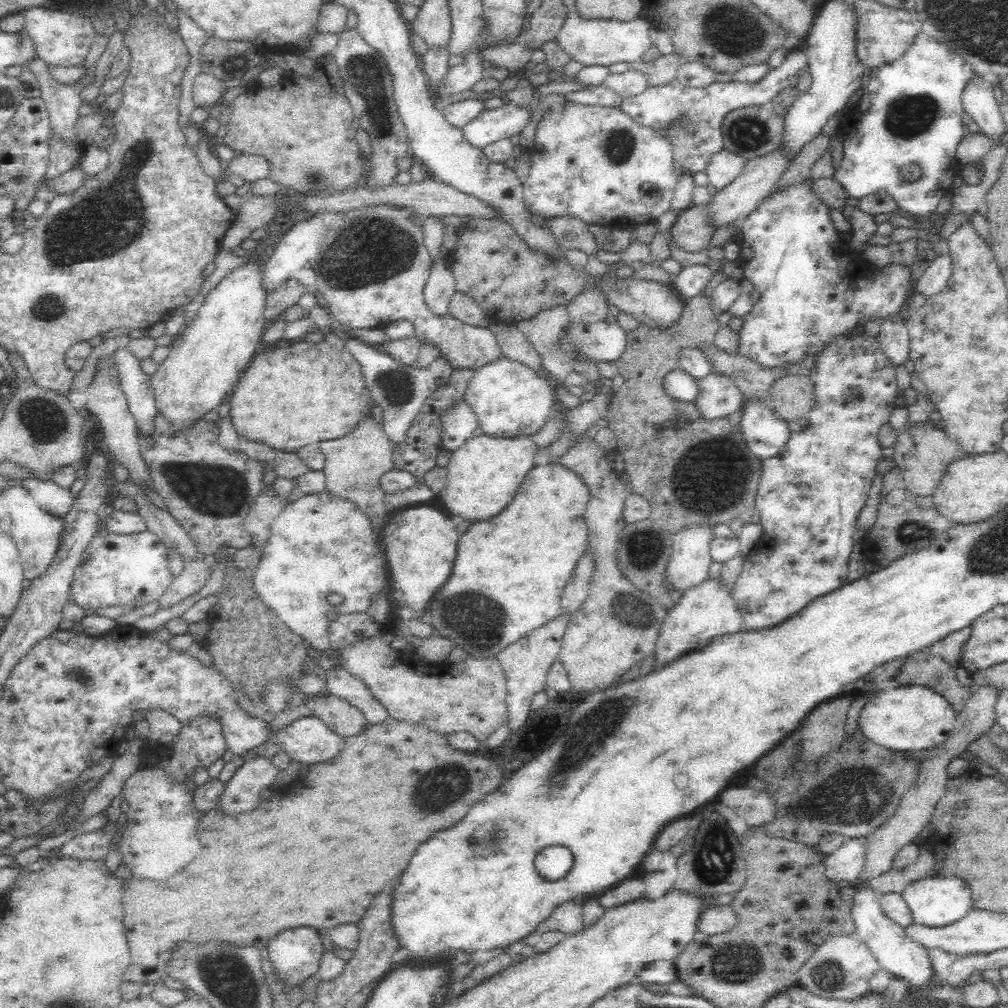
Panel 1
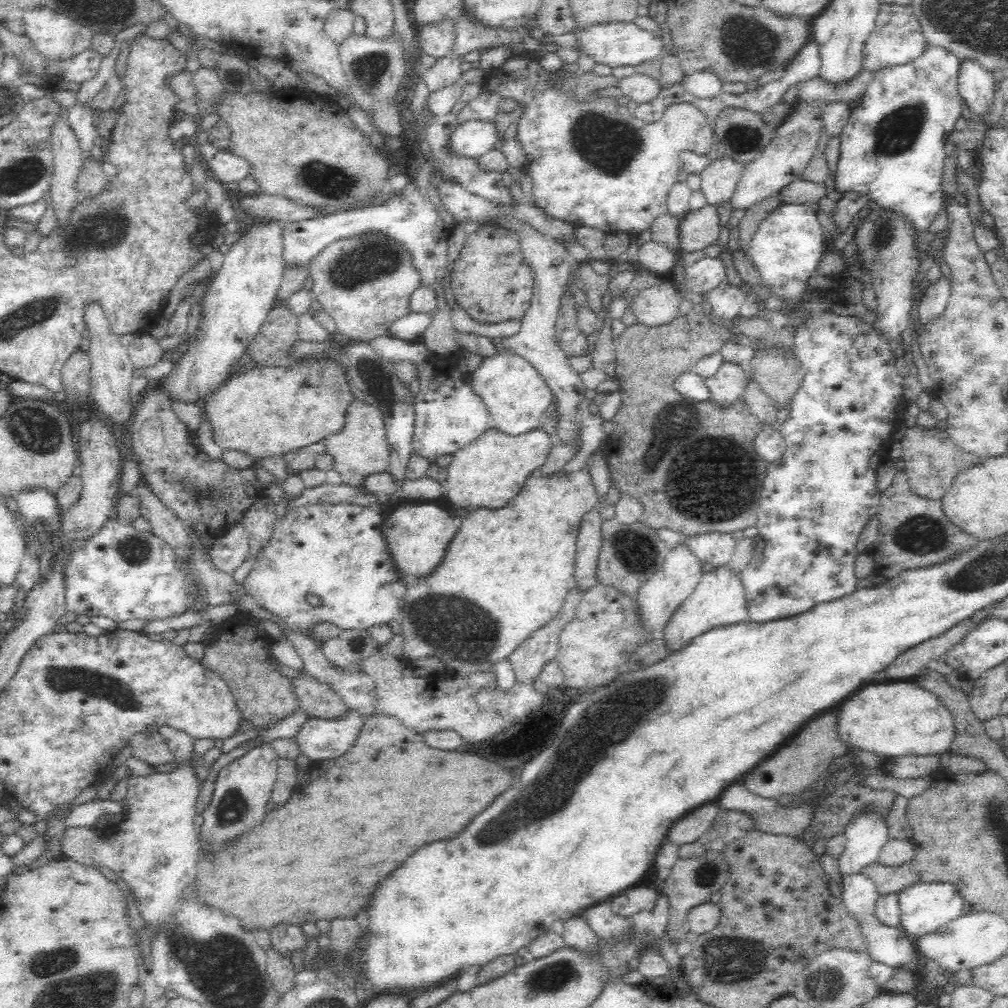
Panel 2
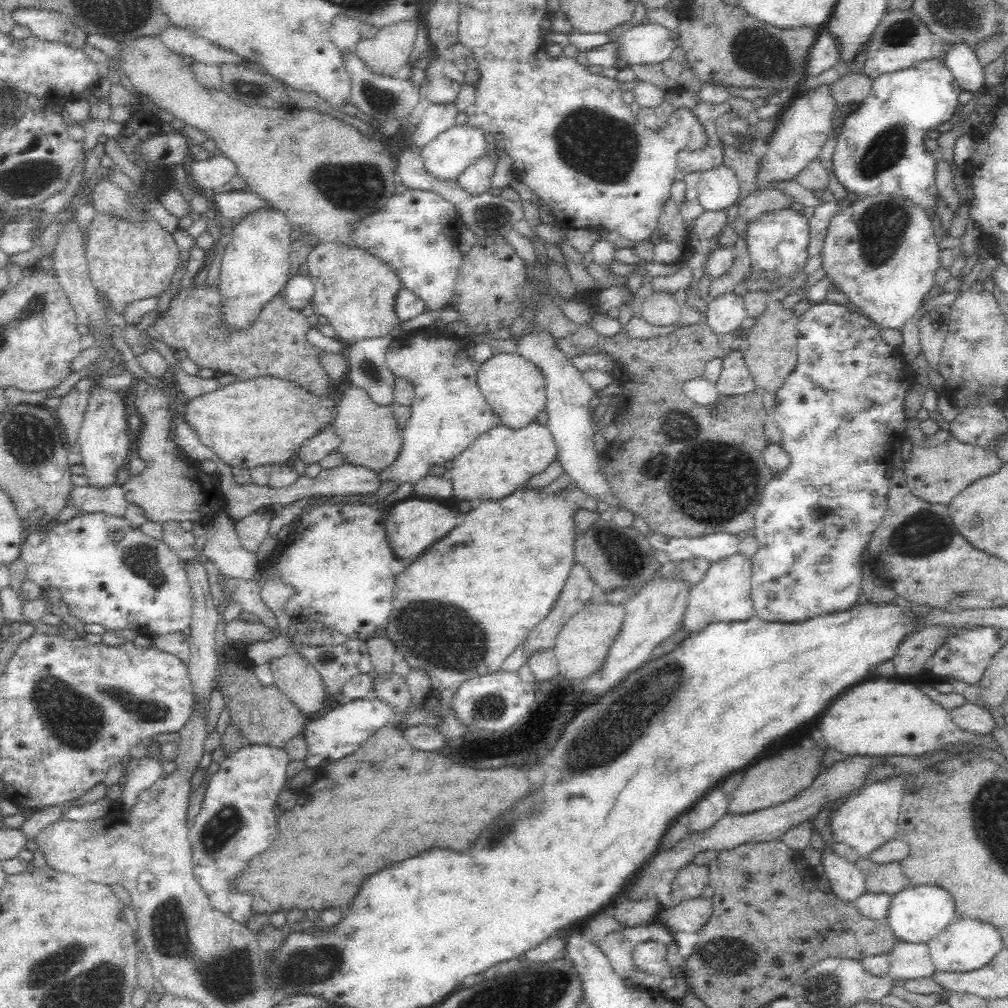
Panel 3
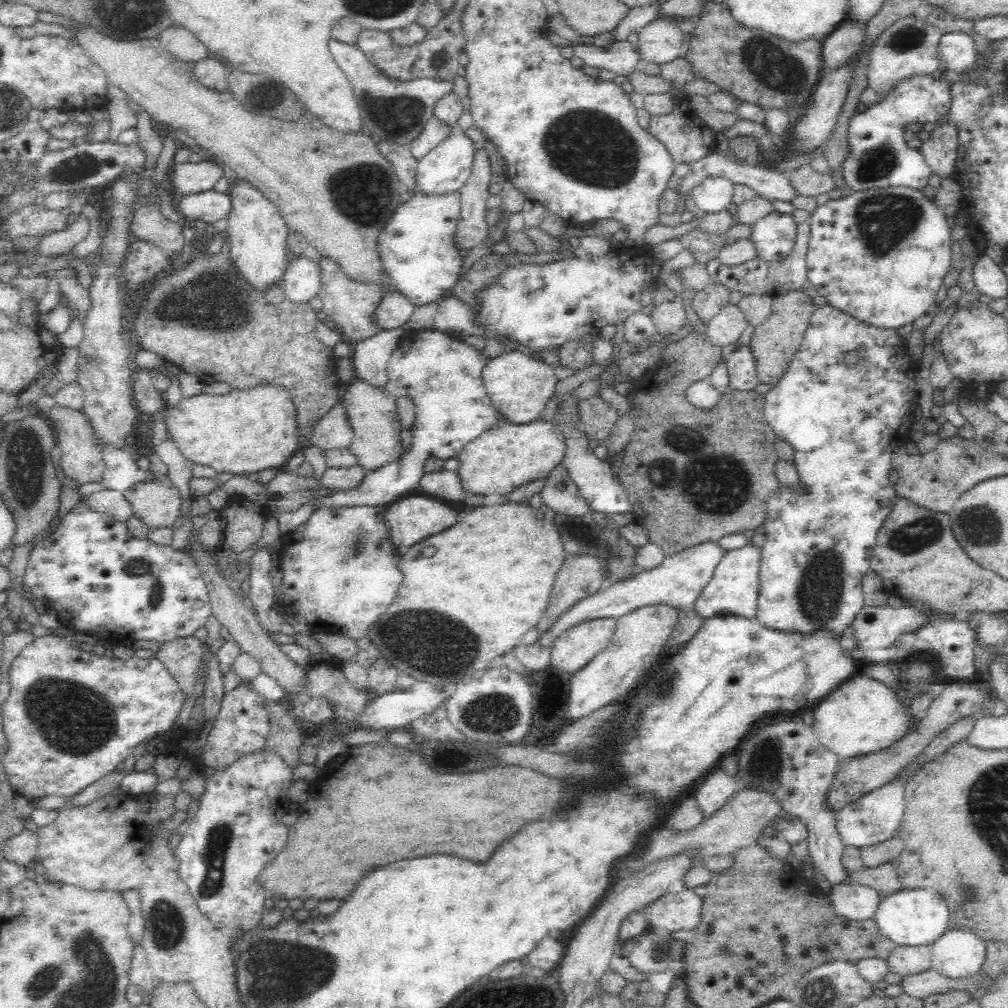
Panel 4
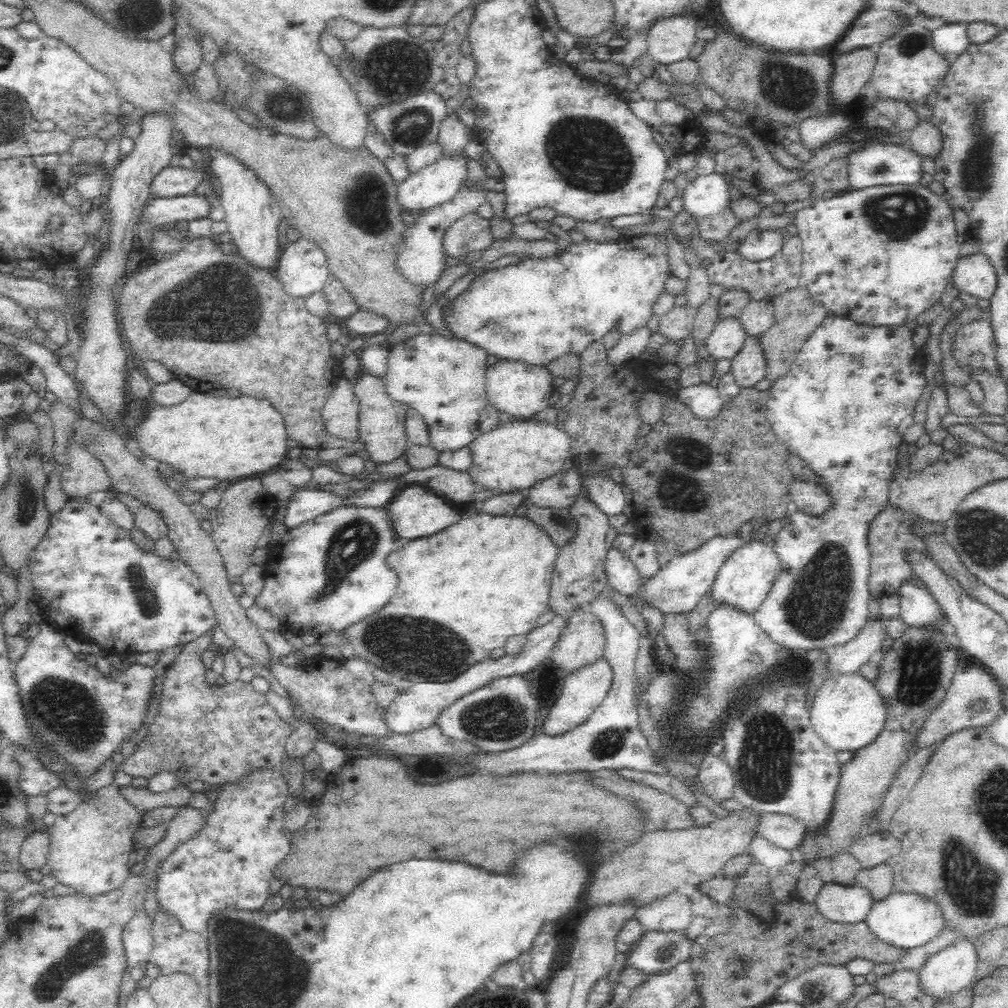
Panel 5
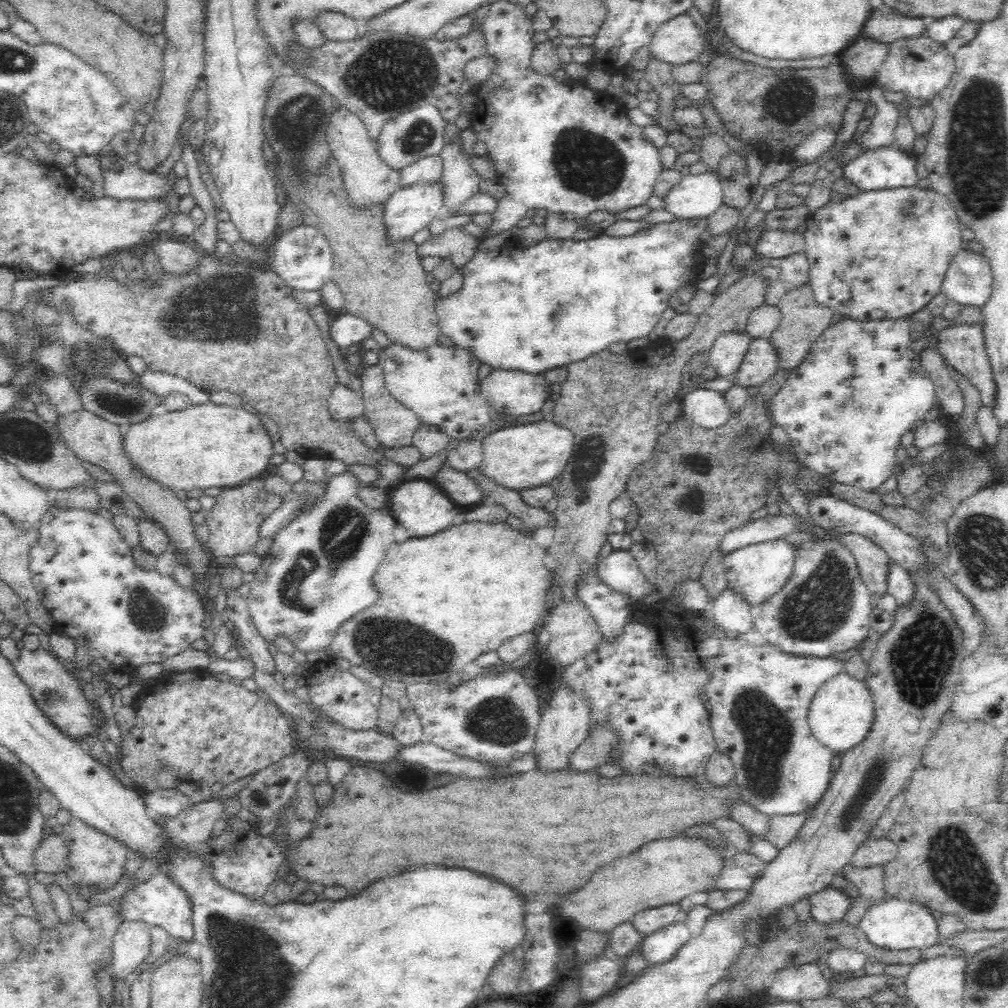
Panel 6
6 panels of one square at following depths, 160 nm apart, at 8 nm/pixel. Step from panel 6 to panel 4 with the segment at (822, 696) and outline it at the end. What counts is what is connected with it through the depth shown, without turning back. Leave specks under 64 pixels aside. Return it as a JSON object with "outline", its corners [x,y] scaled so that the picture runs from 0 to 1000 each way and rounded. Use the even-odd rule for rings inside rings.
{"outline":[[[856,667],[833,679],[806,702],[807,725],[813,738],[826,746],[832,754],[861,749],[885,740],[905,726],[913,717],[911,708],[905,708],[903,697],[893,693],[892,688]]]}

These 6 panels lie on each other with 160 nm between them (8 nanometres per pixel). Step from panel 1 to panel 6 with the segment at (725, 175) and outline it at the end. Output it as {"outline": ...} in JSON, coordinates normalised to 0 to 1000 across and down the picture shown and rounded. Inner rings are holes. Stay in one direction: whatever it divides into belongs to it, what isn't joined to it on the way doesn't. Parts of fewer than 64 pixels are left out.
{"outline":[[[710,170],[679,174],[659,194],[658,206],[673,217],[699,217],[717,203],[718,186]]]}

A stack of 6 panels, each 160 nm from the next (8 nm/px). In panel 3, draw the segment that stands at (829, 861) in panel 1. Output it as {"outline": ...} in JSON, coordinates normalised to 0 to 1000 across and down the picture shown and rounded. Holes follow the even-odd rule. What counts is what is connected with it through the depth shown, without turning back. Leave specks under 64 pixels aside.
{"outline":[[[892,769],[881,776],[858,779],[853,786],[843,789],[824,813],[827,835],[839,836],[853,852],[862,852],[864,846],[888,830],[893,793],[897,788],[897,770]]]}

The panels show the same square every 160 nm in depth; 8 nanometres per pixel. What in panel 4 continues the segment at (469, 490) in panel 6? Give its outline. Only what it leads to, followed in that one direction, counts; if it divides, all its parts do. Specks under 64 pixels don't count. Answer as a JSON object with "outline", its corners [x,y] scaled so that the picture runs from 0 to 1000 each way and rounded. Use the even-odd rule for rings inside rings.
{"outline":[[[432,467],[422,469],[415,480],[417,488],[427,490],[427,492],[440,494],[440,496],[454,497],[459,495],[460,486],[457,483],[452,468]]]}

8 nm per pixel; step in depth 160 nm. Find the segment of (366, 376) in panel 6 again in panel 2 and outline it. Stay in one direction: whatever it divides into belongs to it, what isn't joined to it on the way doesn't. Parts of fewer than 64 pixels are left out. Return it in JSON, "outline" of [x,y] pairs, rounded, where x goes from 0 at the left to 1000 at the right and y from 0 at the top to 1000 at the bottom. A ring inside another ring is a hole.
{"outline":[[[353,397],[344,407],[343,423],[335,431],[323,433],[319,438],[322,448],[330,455],[328,471],[332,478],[336,477],[363,490],[366,486],[361,483],[361,476],[365,472],[385,467],[388,448],[385,444],[384,435],[382,434],[381,418],[378,409],[371,403]]]}

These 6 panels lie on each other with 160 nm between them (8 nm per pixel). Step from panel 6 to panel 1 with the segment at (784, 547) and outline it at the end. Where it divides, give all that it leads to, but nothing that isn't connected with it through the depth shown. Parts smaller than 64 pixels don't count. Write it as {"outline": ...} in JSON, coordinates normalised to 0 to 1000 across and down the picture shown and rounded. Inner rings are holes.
{"outline":[[[698,575],[696,579],[684,583],[678,588],[675,598],[663,607],[653,633],[650,637],[650,644],[648,645],[648,654],[651,663],[662,662],[663,659],[670,658],[671,655],[677,651],[685,650],[688,646],[693,646],[694,643],[700,643],[710,631],[728,630],[735,626],[736,612],[730,606],[730,600],[724,591],[724,582],[716,578],[716,575],[710,577],[709,575]]]}

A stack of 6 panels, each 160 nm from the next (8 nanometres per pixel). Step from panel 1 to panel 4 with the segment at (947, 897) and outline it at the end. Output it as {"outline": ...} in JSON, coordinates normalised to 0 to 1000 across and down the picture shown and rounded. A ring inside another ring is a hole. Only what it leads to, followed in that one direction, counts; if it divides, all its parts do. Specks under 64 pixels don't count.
{"outline":[[[894,882],[879,888],[873,895],[867,913],[875,927],[891,938],[923,938],[940,922],[943,905],[940,896],[931,885],[922,882]]]}

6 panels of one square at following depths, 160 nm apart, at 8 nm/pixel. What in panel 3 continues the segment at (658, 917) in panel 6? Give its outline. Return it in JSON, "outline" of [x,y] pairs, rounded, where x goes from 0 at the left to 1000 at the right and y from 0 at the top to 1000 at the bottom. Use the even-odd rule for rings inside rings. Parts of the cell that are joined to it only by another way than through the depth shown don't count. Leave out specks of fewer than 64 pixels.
{"outline":[[[698,890],[688,891],[673,897],[671,901],[665,902],[665,921],[667,925],[692,925],[707,907],[705,892]]]}

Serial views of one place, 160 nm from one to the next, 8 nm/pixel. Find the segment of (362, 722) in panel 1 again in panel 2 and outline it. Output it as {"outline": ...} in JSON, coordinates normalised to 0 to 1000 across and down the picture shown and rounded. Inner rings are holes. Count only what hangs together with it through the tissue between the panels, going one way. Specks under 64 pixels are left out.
{"outline":[[[300,667],[292,674],[292,679],[297,702],[306,710],[323,714],[339,714],[345,710],[347,703],[341,693],[311,671]]]}

